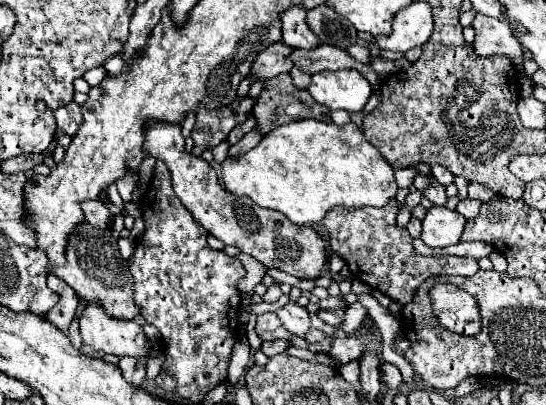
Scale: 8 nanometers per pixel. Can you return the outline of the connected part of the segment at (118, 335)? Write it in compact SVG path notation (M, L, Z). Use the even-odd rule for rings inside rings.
M90 304L80 318L82 342L96 352L114 356L148 358L150 342L134 320L114 320L98 304Z

